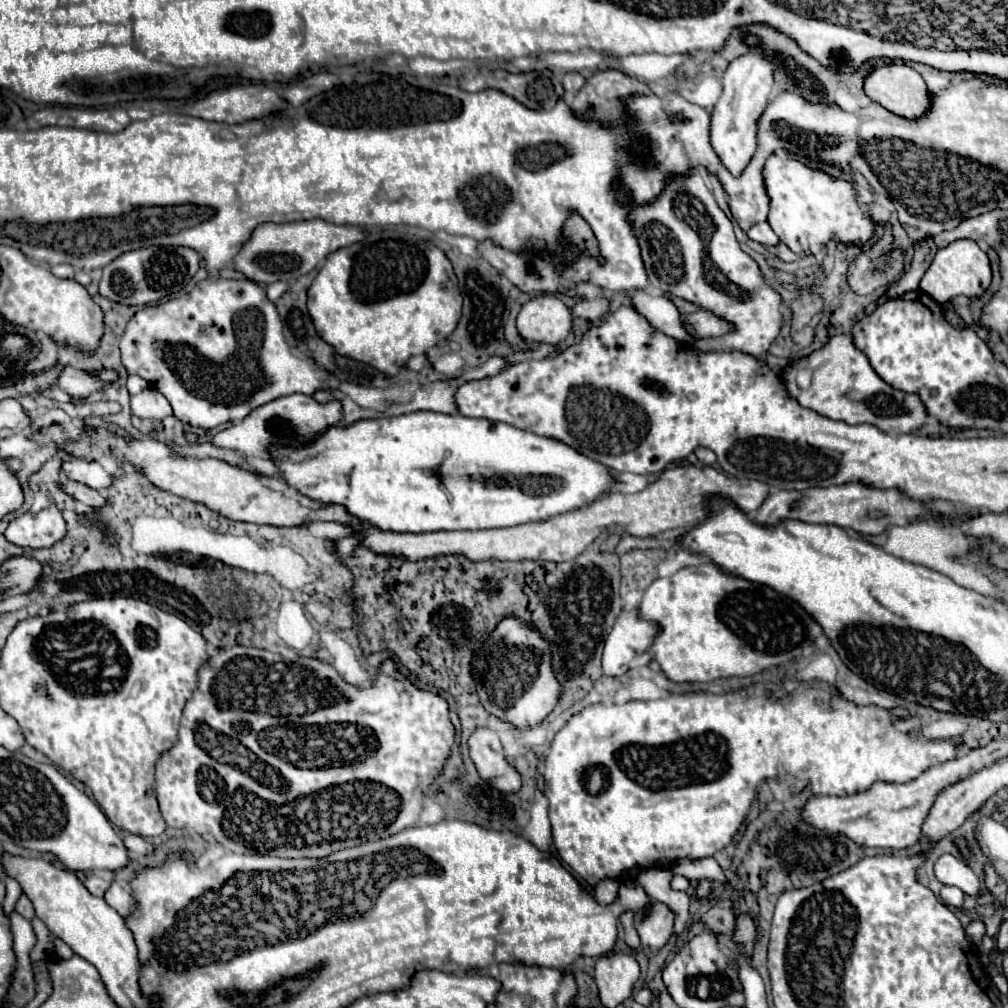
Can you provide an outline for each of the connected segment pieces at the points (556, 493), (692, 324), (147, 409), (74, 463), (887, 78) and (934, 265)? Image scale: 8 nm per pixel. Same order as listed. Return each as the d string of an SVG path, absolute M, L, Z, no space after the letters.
M411 412L403 416L391 416L391 418L375 418L375 420L357 420L349 426L329 426L325 432L317 434L315 440L303 446L269 446L269 454L273 464L279 468L279 478L295 488L301 496L311 498L323 506L327 504L341 504L347 508L347 512L361 522L369 522L371 526L377 526L383 532L439 532L439 530L483 530L483 528L505 528L505 526L517 526L531 520L545 520L555 514L563 514L575 508L581 508L589 504L593 498L605 494L605 490L611 484L611 476L607 474L605 466L599 462L593 462L591 458L585 458L583 454L577 454L571 446L565 446L563 442L541 438L533 432L517 430L515 426L509 426L505 422L489 422L485 418L467 418L461 414L439 414L439 412Z
M697 310L685 316L685 330L693 338L717 338L733 332L735 326L711 310Z
M147 388L141 394L131 396L131 412L139 418L149 418L149 420L163 420L173 414L167 398L155 388Z
M75 458L75 460L65 462L61 468L67 474L67 478L87 484L89 488L95 488L95 490L103 490L111 484L111 476L101 468L101 464L97 460L87 462L87 460Z
M889 64L889 66L875 68L865 80L865 94L877 104L881 104L883 108L887 108L889 112L911 120L925 116L933 102L933 92L925 84L925 80L907 64Z
M957 240L937 250L919 288L927 292L931 298L935 298L939 304L943 304L959 294L965 294L969 298L981 296L991 286L991 280L993 280L993 274L991 274L991 264L987 254L973 240Z

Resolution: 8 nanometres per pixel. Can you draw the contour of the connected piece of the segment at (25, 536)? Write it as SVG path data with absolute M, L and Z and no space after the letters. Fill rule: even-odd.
M41 510L37 514L23 514L15 518L5 530L5 538L21 548L51 548L63 540L67 524L59 510Z

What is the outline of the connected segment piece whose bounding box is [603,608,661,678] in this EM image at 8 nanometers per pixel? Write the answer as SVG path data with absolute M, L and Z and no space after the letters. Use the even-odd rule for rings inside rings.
M639 608L623 610L605 640L603 674L613 678L625 676L631 660L645 654L659 632L659 624L639 618Z

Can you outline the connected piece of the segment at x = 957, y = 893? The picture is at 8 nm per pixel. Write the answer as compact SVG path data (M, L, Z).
M941 886L941 900L947 906L961 908L961 904L963 904L963 892L959 888L953 888L953 886Z

